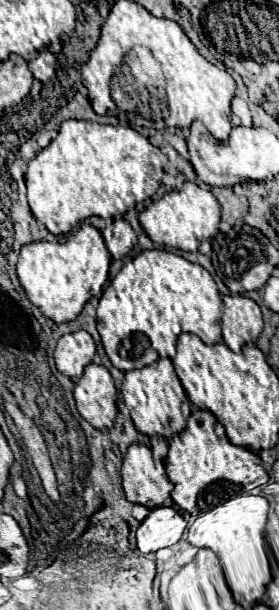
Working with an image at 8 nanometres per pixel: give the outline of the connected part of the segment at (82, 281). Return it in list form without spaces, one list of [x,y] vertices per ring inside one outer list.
[[[80,225],[80,229],[70,235],[64,243],[30,243],[20,249],[18,257],[18,279],[30,299],[44,317],[52,319],[54,323],[68,323],[74,321],[86,301],[98,295],[108,281],[108,267],[110,267],[110,253],[104,245],[104,239],[98,229],[92,225]]]

